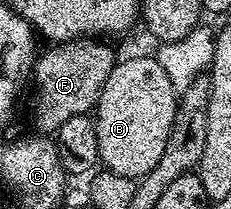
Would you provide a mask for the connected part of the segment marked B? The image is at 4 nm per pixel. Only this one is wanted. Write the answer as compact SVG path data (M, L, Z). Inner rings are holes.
M154 55L120 59L109 78L105 78L99 102L93 109L102 167L108 172L132 178L149 174L149 170L161 162L178 105L177 91Z

